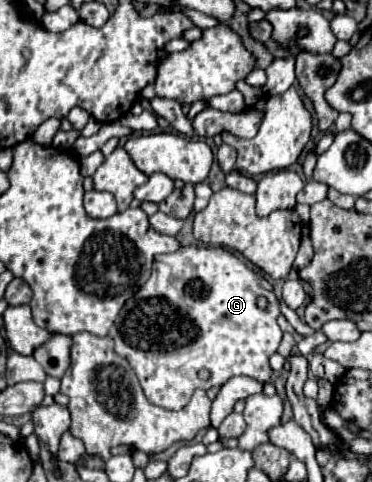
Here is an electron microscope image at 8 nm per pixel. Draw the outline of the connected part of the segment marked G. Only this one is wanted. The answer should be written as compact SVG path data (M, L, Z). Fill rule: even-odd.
M181 245L175 253L157 255L153 259L153 273L149 281L123 305L109 329L109 337L115 343L115 353L127 359L133 367L145 397L153 405L179 411L189 403L195 389L207 391L211 387L221 387L233 375L245 375L267 383L273 373L269 357L277 351L283 337L283 331L277 325L279 313L279 299L259 285L257 273L233 251L223 247ZM259 297L267 299L267 309L257 305ZM201 369L211 373L207 381L199 379Z

